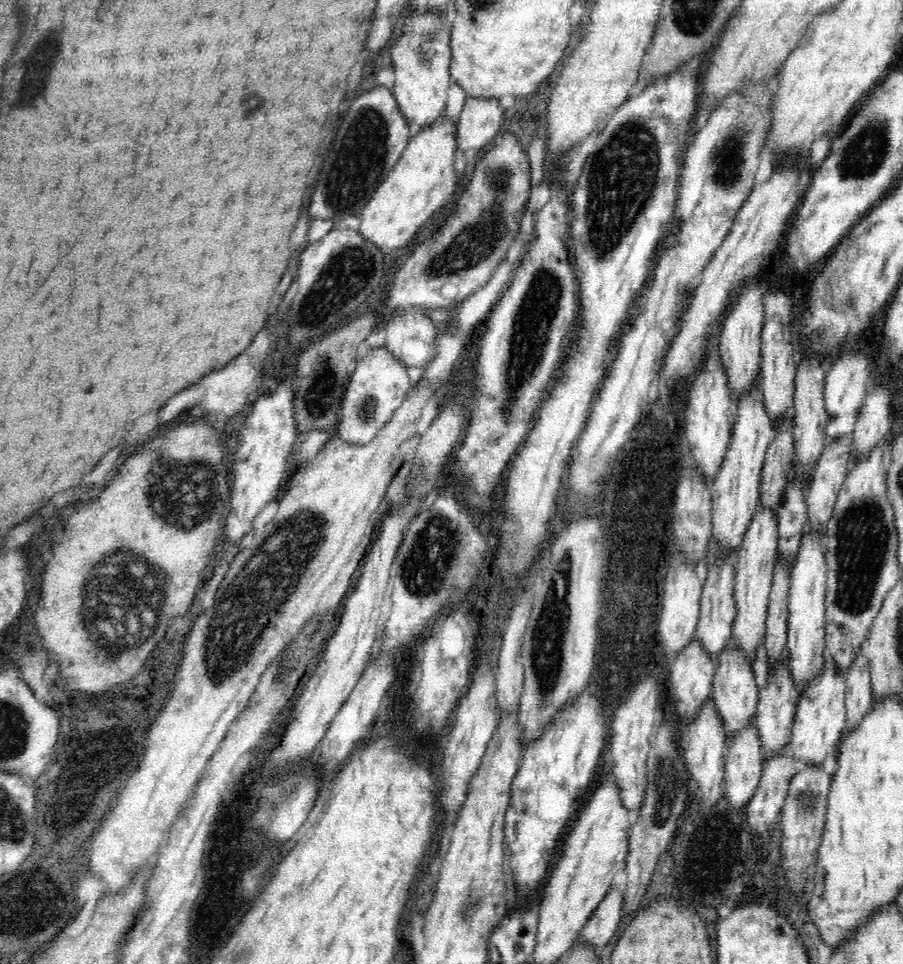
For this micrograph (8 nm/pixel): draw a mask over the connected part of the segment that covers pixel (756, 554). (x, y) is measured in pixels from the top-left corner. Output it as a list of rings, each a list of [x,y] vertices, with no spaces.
[[[759,504],[751,523],[743,536],[742,544],[735,558],[734,598],[736,618],[734,618],[731,642],[740,645],[748,661],[753,664],[756,648],[765,638],[769,596],[772,592],[773,570],[778,558],[778,526],[776,512]]]

